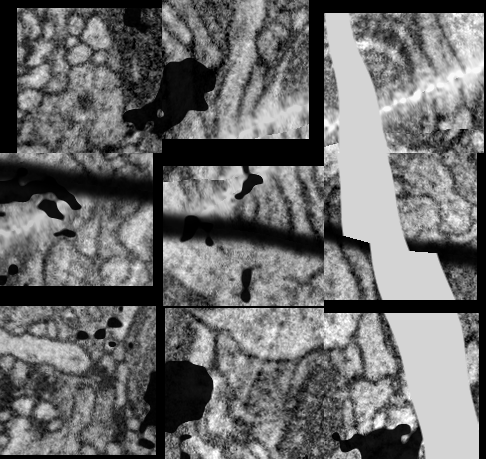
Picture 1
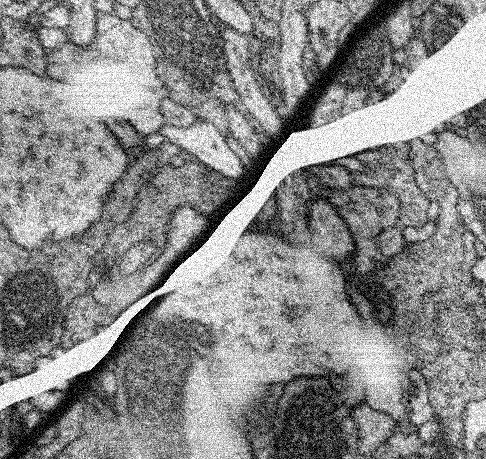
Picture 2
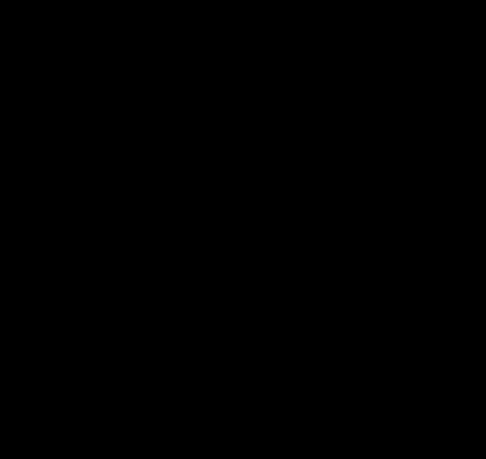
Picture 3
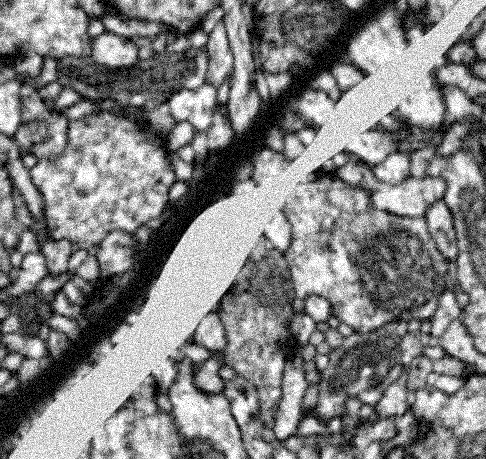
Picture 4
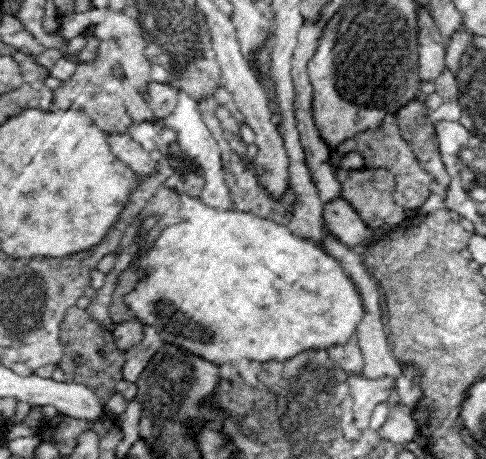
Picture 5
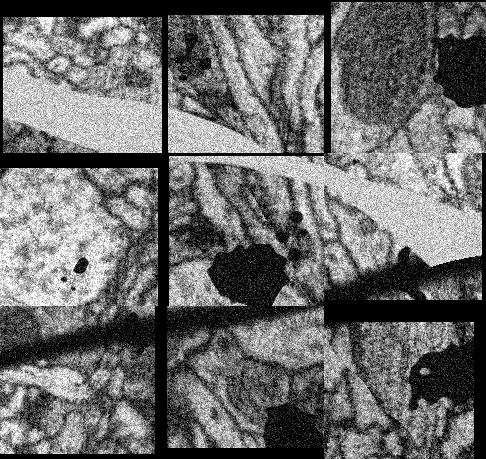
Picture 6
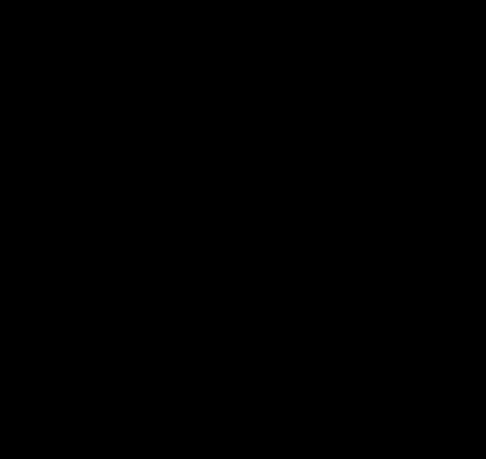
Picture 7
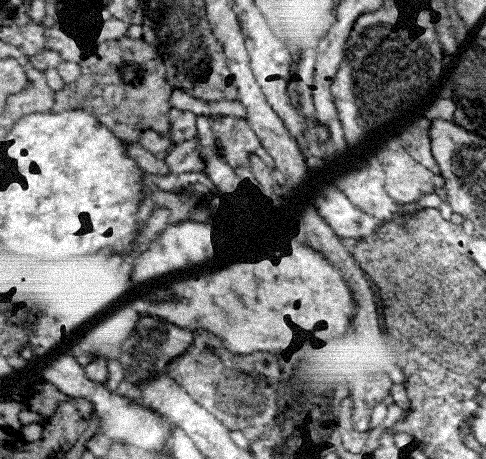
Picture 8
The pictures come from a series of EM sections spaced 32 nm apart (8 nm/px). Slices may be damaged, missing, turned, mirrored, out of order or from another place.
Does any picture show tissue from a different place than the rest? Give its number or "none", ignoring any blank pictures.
4

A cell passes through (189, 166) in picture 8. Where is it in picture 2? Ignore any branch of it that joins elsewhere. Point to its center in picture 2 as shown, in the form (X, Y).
(23, 300)

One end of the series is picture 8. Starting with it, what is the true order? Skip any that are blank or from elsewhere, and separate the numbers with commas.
8, 6, 5, 1, 2

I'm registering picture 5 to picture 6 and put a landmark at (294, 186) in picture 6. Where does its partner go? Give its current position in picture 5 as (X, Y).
(288, 146)

